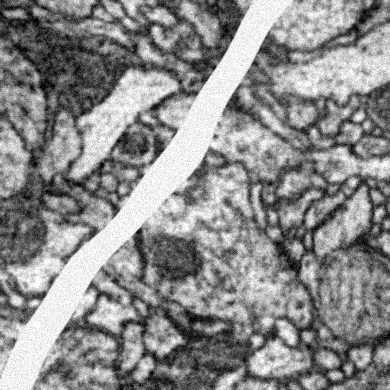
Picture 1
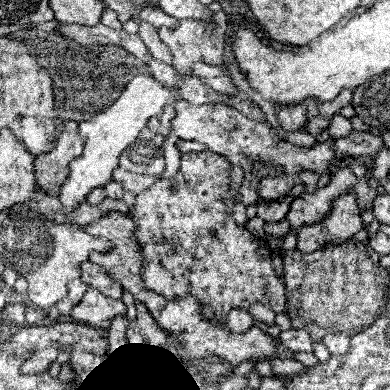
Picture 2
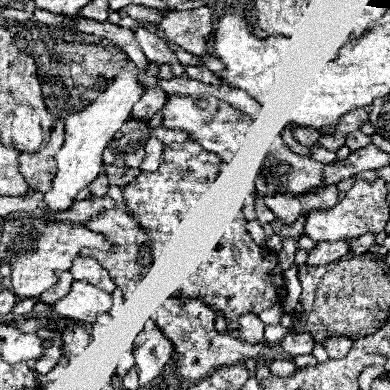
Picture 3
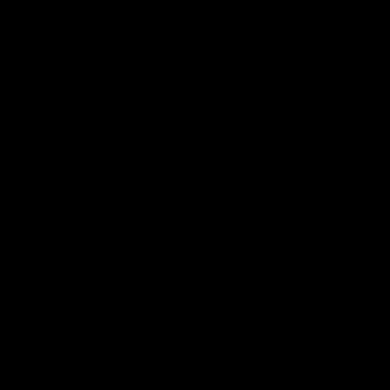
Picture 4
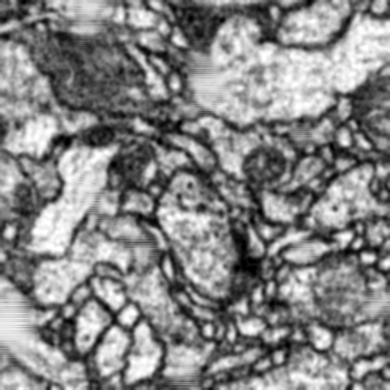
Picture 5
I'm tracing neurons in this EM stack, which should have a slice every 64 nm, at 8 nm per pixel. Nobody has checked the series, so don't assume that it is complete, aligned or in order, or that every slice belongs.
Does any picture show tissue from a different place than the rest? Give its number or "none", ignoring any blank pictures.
none

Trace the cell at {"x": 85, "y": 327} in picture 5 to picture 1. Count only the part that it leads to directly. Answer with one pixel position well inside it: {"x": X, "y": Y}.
{"x": 108, "y": 316}

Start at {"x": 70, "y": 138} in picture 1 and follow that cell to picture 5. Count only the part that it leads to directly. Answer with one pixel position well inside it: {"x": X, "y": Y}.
{"x": 44, "y": 175}

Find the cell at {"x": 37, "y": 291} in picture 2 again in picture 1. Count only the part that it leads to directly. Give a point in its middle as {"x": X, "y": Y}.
{"x": 30, "y": 243}

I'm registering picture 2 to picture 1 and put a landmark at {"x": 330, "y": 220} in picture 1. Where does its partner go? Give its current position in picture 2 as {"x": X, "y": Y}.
{"x": 319, "y": 213}

